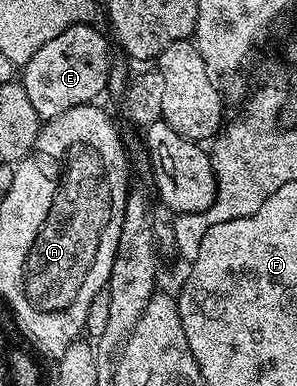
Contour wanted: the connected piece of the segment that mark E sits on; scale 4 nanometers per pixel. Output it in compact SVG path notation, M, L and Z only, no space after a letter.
M93 23L72 25L63 31L63 35L55 35L51 43L43 43L43 47L31 55L23 67L22 73L25 74L20 74L19 80L42 122L51 120L55 115L63 115L63 111L71 111L71 107L96 102L97 96L108 90L111 58L110 38L106 37Z

